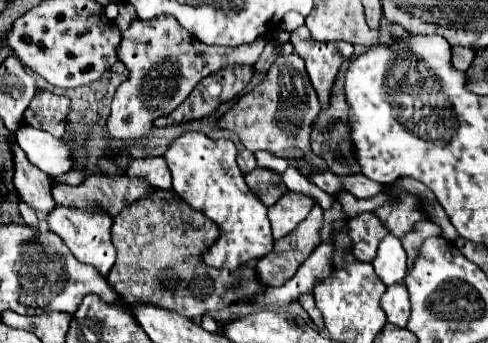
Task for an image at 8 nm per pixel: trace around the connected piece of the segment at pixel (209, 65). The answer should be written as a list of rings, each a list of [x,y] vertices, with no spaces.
[[[159,16],[151,22],[135,20],[121,36],[119,60],[127,66],[129,80],[117,88],[105,128],[111,140],[129,144],[145,138],[153,130],[153,120],[171,114],[191,94],[199,80],[227,66],[255,66],[265,48],[265,38],[257,38],[239,48],[201,44],[197,38],[191,38],[191,34],[185,34],[171,16]]]

